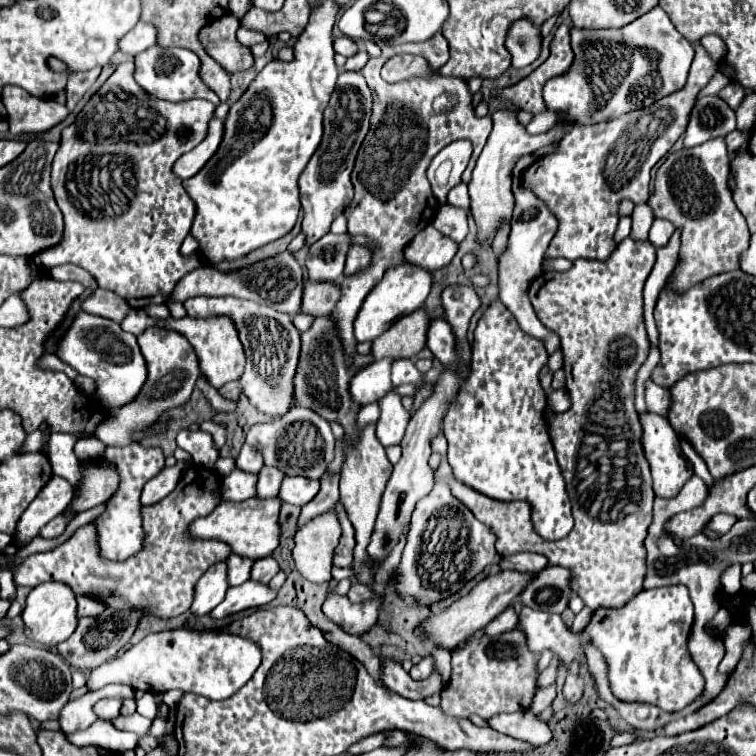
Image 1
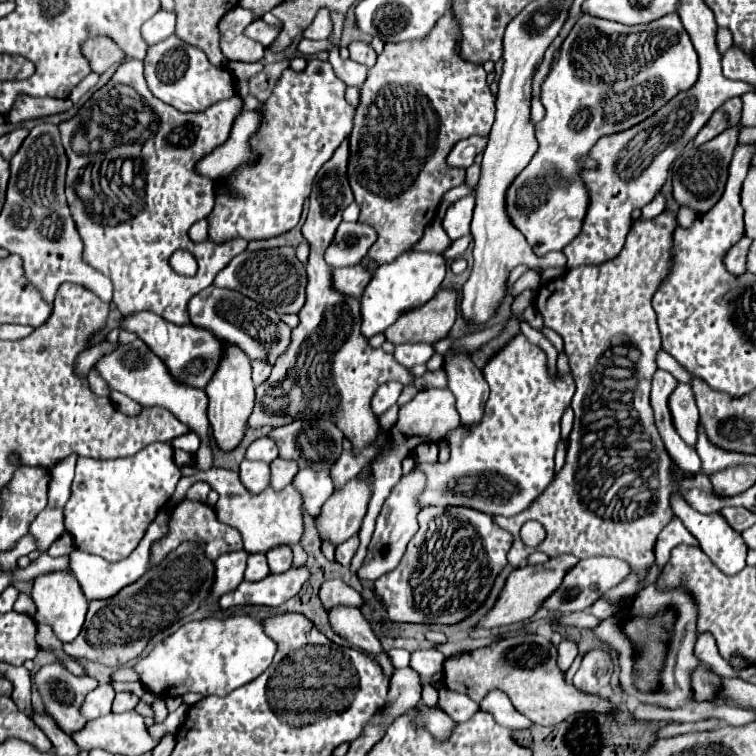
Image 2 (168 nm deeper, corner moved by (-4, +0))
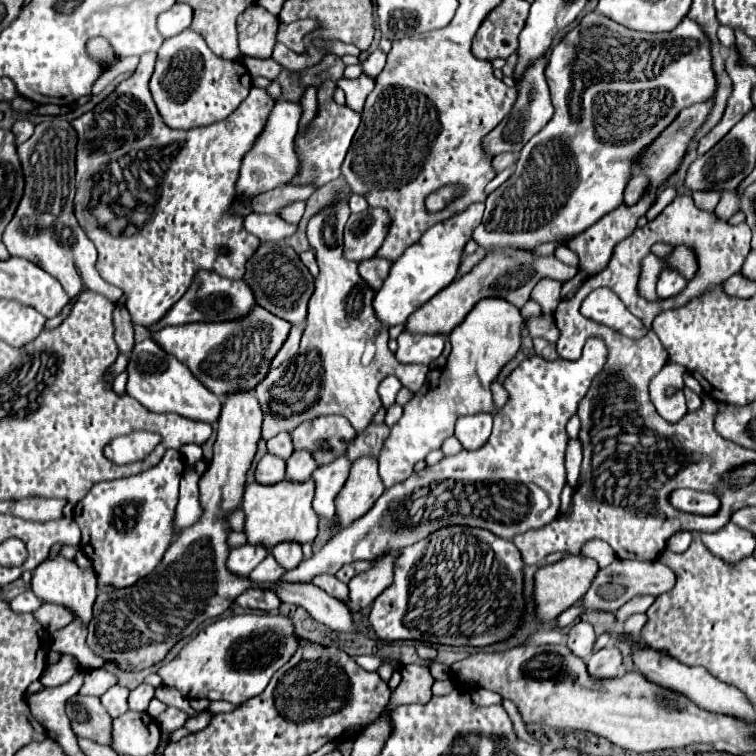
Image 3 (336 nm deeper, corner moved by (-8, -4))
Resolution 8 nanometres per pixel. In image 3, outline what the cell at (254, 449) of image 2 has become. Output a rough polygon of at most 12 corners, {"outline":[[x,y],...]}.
{"outline":[[282,431],[268,439],[268,453],[288,459],[294,453],[292,437]]}

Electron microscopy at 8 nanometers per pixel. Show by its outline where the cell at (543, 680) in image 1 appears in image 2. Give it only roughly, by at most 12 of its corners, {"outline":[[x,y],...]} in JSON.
{"outline":[[570,639],[558,645],[558,667],[568,671],[578,655],[578,647]]}

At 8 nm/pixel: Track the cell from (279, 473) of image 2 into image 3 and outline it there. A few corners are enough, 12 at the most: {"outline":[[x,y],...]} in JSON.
{"outline":[[294,451],[286,479],[308,481],[318,467],[310,451]]}

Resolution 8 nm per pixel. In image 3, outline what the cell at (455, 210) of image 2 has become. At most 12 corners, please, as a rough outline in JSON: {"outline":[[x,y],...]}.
{"outline":[[484,203],[430,227],[374,297],[406,323],[458,273]]}

